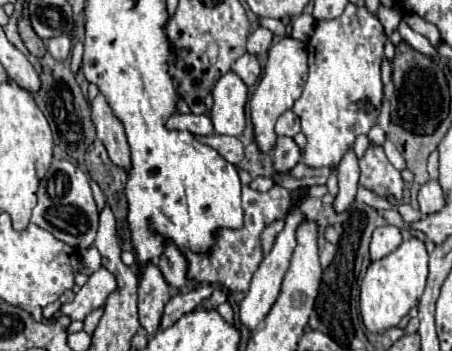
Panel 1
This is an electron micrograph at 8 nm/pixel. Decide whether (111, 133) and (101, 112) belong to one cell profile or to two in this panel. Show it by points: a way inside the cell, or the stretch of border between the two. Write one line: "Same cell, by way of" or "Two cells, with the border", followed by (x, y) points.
Same cell, by way of (109, 130)

